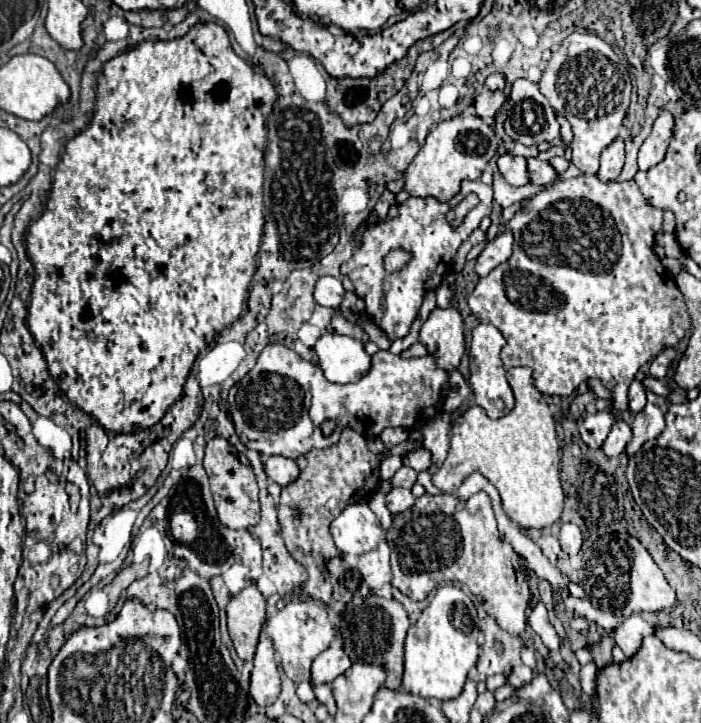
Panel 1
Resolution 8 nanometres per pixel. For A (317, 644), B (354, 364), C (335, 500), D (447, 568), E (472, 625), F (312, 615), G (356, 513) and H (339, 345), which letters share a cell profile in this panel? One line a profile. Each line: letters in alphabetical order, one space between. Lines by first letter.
A F
B H
C
D
E
G

